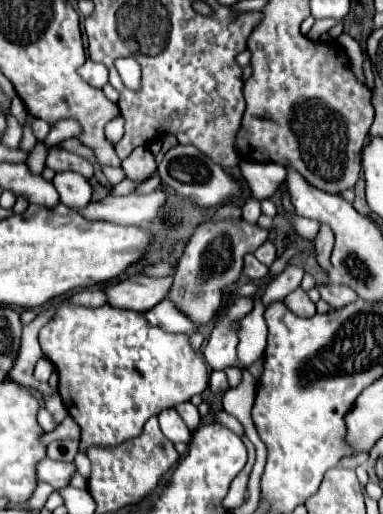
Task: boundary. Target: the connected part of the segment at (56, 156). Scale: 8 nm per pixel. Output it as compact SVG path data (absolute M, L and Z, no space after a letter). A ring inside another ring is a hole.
M59 145L49 149L47 167L51 167L57 173L59 171L75 171L75 173L81 173L85 179L91 179L93 173L95 173L93 165L87 159L83 159L83 157L71 153L71 151L67 151L67 149L59 147Z

